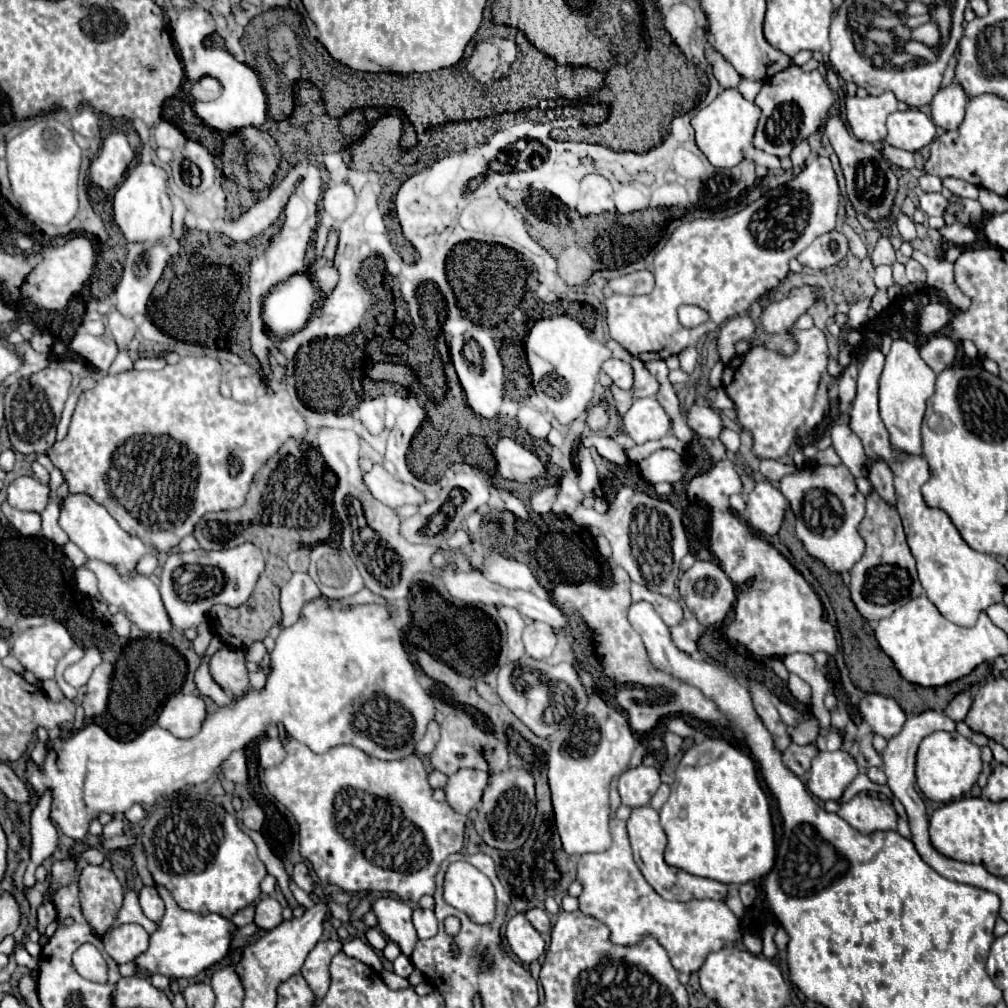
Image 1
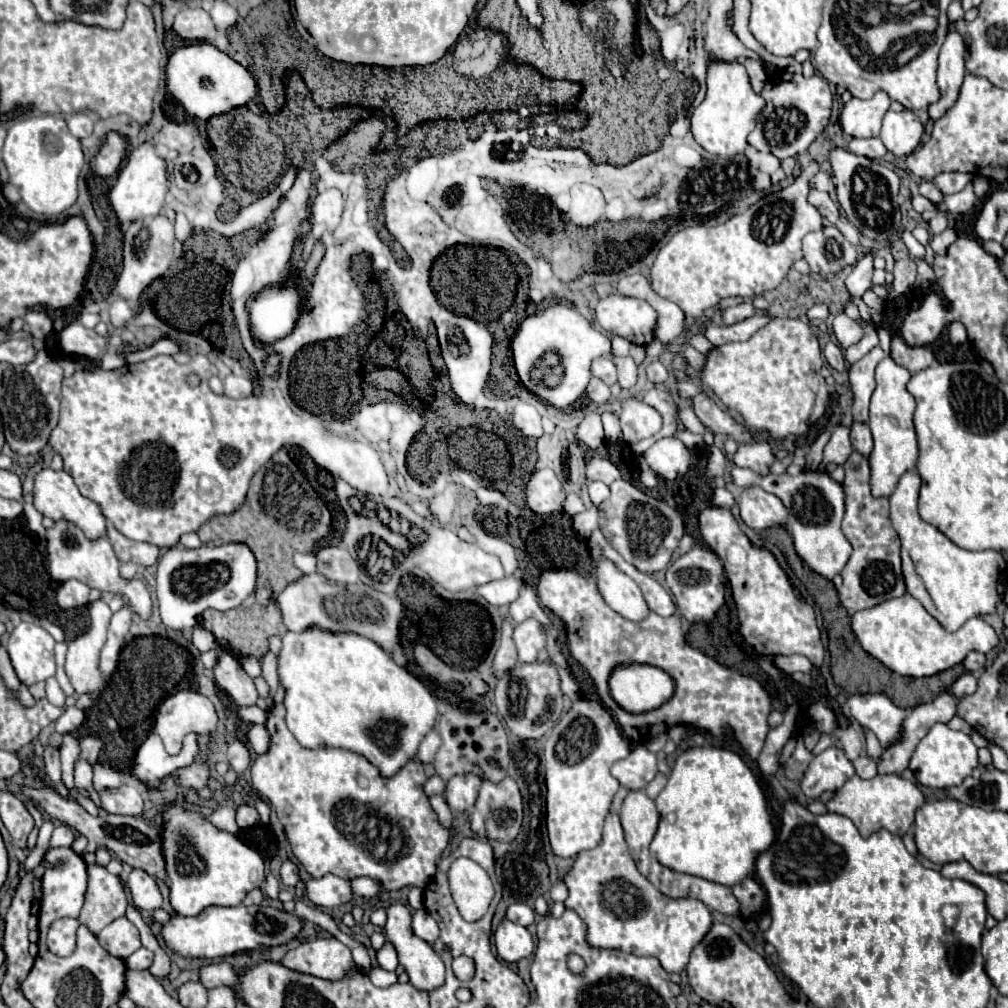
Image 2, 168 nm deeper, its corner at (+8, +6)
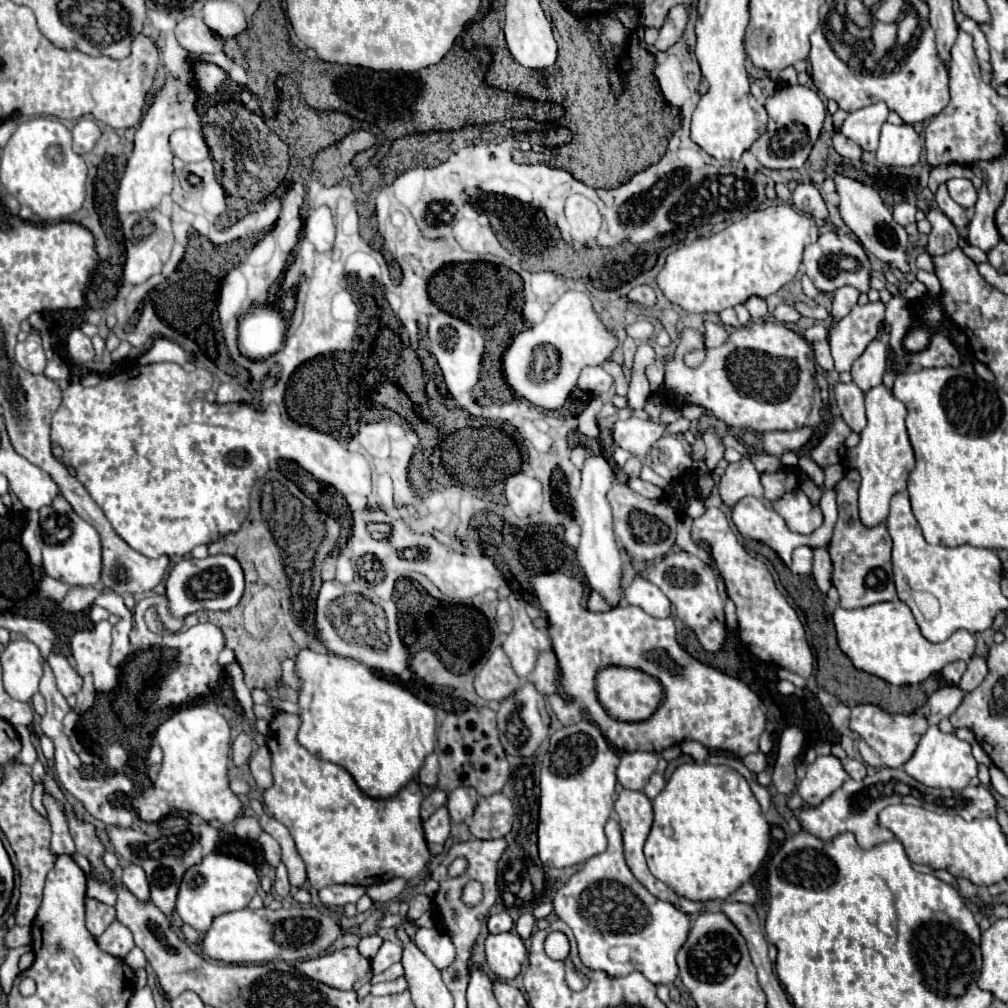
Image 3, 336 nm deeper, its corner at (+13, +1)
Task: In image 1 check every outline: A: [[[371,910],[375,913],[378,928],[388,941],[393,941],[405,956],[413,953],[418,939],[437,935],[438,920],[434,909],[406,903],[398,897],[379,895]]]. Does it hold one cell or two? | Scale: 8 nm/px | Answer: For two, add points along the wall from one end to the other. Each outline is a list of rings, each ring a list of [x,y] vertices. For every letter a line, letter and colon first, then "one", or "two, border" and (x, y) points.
A: two, border (413, 906), (411, 909), (411, 920), (418, 938)

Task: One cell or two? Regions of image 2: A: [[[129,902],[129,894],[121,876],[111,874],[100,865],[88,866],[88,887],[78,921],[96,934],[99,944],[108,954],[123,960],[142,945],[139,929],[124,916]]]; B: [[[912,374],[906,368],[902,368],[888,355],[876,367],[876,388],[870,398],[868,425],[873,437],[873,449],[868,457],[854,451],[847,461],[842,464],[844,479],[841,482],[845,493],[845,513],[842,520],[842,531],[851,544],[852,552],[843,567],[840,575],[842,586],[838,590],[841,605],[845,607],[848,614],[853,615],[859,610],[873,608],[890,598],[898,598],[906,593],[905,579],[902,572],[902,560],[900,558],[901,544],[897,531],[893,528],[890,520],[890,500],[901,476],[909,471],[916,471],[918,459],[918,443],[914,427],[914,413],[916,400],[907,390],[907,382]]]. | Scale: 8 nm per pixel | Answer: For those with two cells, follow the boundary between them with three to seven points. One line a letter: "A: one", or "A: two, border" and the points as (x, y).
A: two, border (123, 916), (116, 917), (96, 934)
B: two, border (868, 457), (870, 493), (875, 497), (888, 497)

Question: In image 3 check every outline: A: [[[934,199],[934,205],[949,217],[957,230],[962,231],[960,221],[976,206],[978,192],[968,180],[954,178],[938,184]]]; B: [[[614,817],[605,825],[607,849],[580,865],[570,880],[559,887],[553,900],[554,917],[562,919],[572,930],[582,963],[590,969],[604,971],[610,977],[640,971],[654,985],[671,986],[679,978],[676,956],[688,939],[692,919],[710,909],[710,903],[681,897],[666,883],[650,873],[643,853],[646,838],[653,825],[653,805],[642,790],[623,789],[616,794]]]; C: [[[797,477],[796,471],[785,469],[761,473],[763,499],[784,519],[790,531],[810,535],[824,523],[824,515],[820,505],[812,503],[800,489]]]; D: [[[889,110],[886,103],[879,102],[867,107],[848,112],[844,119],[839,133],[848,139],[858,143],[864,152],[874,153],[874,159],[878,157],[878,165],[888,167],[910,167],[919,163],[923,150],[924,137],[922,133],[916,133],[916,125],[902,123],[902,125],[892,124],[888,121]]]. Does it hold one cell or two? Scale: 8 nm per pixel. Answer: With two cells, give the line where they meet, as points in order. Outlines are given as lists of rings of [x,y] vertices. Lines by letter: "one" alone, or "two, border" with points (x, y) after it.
A: two, border (947, 182), (946, 186), (949, 195), (968, 211)
B: two, border (615, 816), (622, 838), (625, 863), (633, 876), (657, 898), (668, 900), (692, 917)
C: two, border (798, 486), (784, 491), (770, 504)
D: two, border (887, 120), (880, 127), (875, 152)

